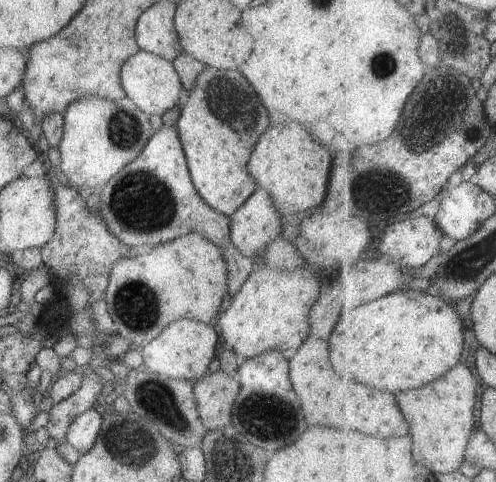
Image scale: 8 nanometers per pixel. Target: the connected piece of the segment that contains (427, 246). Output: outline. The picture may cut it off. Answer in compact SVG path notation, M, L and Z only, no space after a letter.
M421 215L391 224L372 252L414 271L438 254L443 234L435 218Z

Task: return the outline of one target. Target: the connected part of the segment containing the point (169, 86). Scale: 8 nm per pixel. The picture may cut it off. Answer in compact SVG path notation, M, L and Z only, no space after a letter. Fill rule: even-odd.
M141 49L123 62L120 70L120 83L126 97L136 104L139 110L146 115L156 114L160 117L178 103L179 92L182 88L173 65L166 58Z

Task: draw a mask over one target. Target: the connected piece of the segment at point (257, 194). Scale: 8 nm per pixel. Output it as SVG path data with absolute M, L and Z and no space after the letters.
M256 187L243 204L229 216L231 244L248 259L263 252L268 242L280 236L281 215L274 207L272 198L266 190Z

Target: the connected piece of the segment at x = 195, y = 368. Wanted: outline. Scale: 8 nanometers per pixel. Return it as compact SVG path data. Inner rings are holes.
M188 318L179 319L170 322L161 334L140 348L142 367L164 377L195 382L209 372L207 366L215 358L215 346L217 331L214 323L206 325Z

